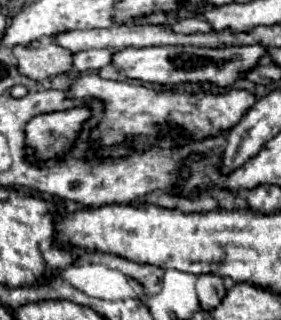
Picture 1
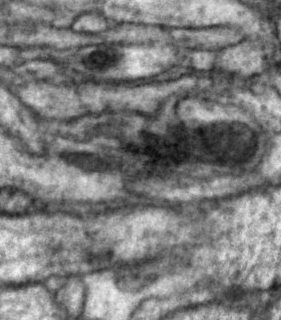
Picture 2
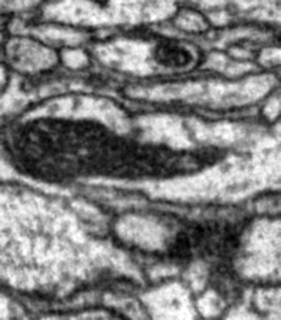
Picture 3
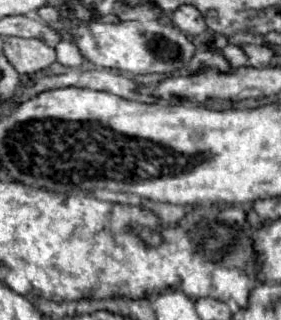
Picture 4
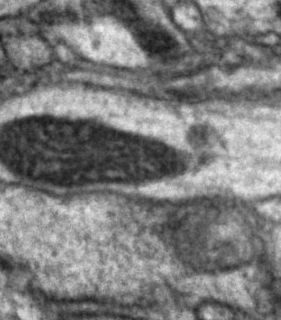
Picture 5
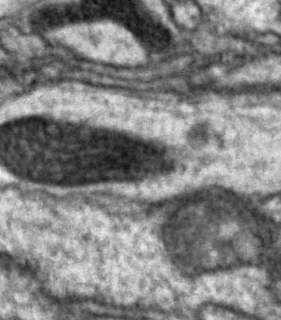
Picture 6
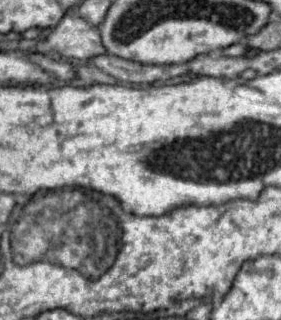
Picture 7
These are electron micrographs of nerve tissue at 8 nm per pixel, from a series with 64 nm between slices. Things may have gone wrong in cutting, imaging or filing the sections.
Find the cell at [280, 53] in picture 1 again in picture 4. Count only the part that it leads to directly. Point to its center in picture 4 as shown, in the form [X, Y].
[261, 57]

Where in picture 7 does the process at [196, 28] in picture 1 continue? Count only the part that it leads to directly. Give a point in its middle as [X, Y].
[93, 8]

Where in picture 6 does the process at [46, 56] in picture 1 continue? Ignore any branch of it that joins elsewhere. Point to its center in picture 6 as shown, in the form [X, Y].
[24, 45]

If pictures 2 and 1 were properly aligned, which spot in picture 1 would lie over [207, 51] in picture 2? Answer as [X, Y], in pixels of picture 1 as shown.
[73, 51]

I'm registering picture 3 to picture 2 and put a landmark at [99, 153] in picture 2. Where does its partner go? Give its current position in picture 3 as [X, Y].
[181, 153]

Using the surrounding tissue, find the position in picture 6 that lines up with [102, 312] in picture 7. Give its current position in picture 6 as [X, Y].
[178, 312]

